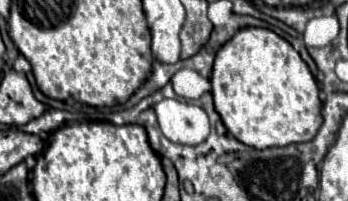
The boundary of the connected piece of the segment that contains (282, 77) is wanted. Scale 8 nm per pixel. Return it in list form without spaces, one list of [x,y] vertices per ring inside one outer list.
[[[242,28],[218,52],[210,76],[216,112],[228,132],[256,150],[310,142],[322,126],[320,88],[300,54],[268,28]]]

